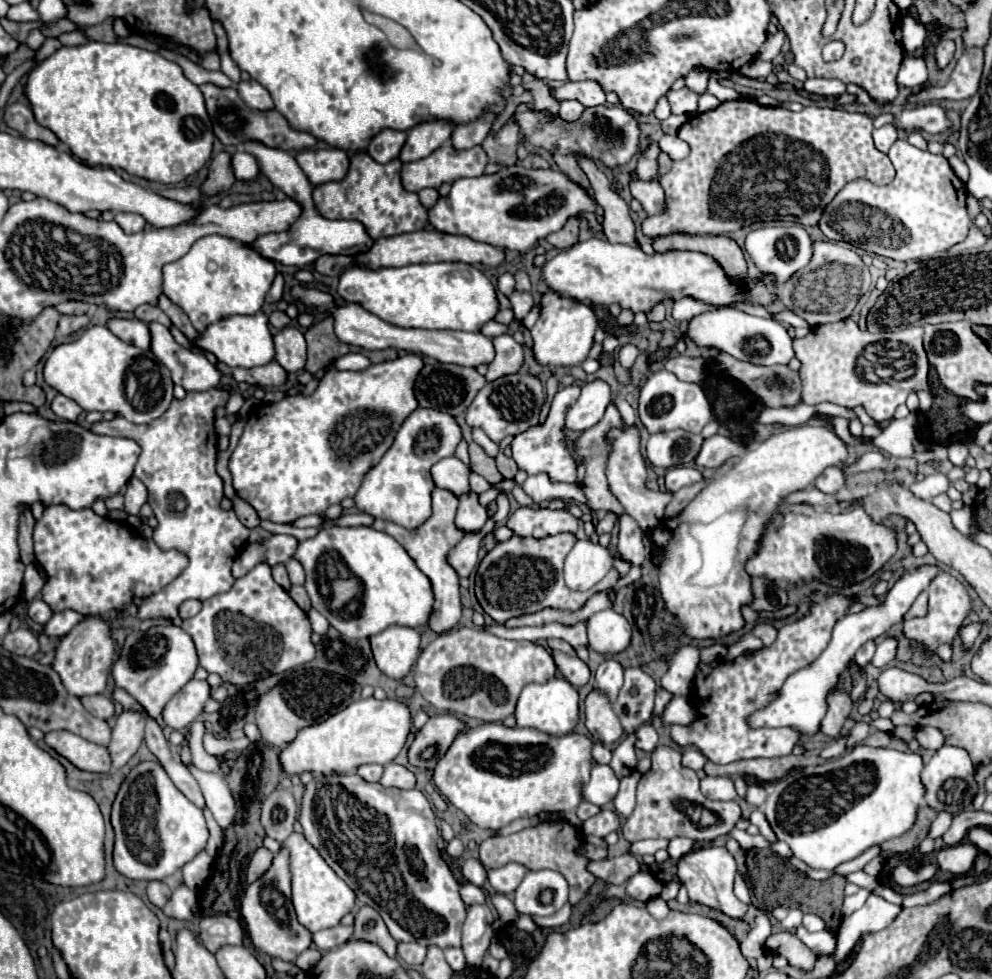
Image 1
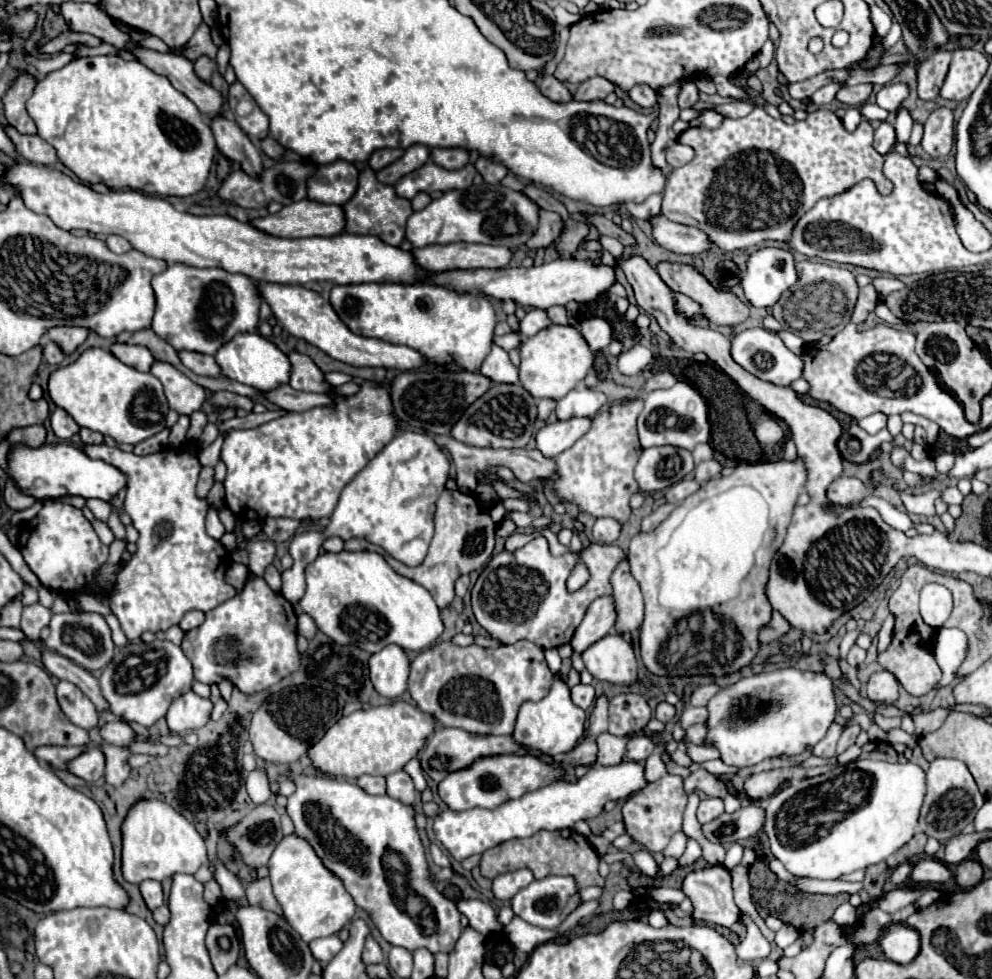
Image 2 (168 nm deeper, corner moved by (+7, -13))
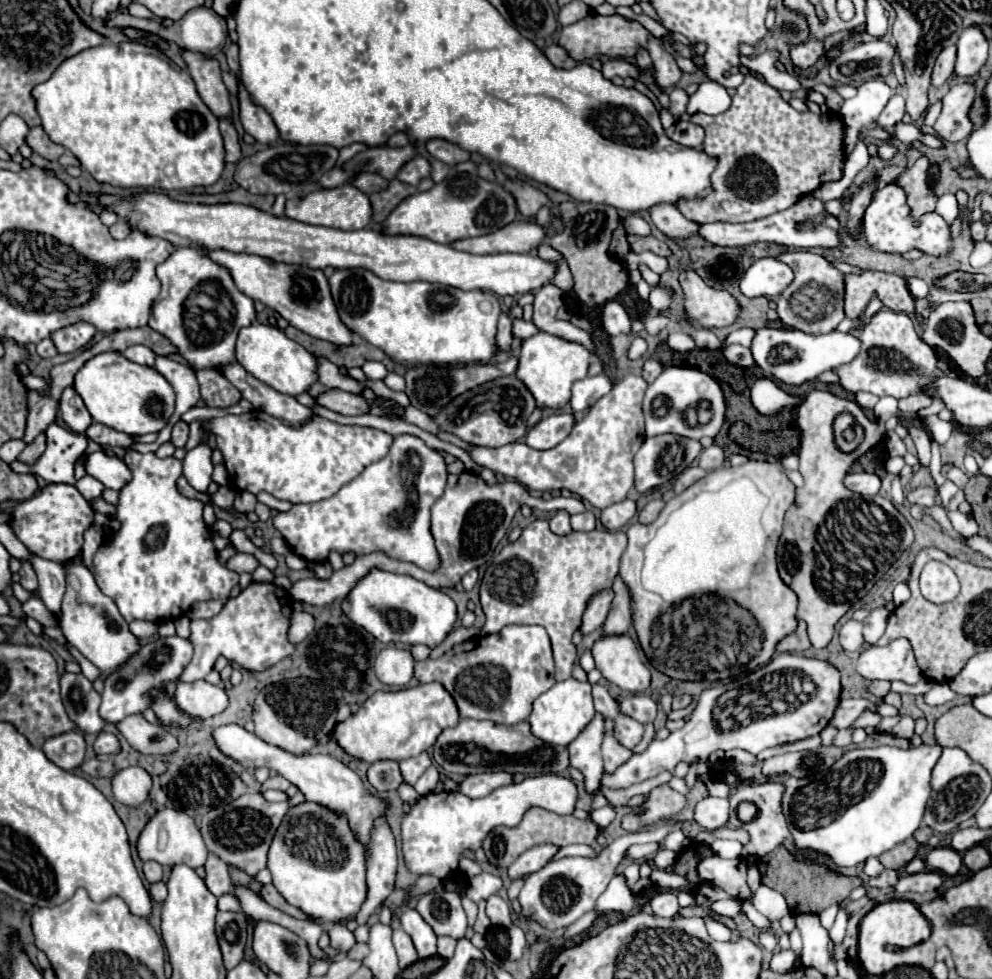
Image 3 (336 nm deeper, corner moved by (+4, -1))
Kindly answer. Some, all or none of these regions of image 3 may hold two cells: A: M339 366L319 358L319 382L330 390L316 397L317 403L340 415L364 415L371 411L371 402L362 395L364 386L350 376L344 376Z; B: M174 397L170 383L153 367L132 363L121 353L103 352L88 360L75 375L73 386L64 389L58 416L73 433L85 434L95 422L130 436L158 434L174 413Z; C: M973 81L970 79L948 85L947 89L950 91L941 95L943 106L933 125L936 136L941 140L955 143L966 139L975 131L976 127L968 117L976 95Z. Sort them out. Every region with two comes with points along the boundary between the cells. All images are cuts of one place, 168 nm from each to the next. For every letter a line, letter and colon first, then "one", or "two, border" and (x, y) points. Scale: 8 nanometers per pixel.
A: two, border (330, 389), (335, 387), (349, 392), (361, 393)
B: two, border (72, 386), (79, 394), (93, 421)
C: one

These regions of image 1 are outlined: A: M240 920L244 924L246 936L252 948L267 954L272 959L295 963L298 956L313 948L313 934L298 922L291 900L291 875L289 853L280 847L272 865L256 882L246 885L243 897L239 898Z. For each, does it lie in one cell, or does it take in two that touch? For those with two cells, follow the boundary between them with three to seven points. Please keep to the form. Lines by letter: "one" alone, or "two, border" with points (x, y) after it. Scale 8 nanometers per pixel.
A: one

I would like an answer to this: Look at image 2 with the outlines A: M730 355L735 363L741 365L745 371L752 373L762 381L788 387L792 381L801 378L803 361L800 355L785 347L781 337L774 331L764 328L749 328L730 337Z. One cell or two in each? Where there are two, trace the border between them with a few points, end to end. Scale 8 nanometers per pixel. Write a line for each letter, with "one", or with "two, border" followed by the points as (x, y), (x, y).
A: one

